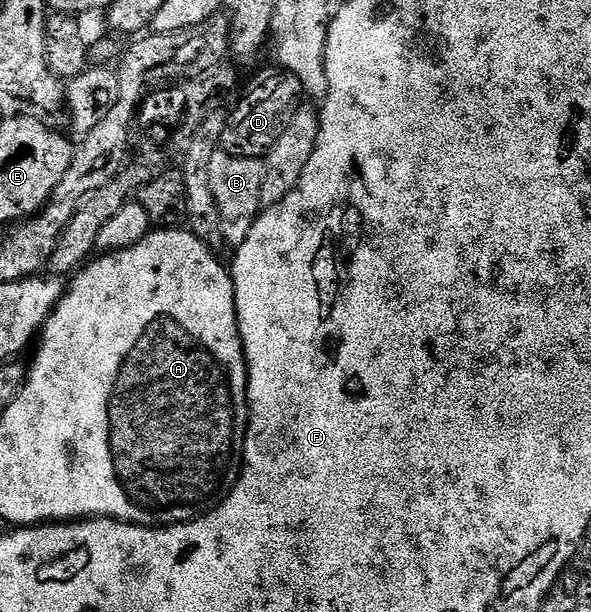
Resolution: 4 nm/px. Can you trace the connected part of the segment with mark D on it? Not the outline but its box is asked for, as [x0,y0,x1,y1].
[219,65,302,159]

